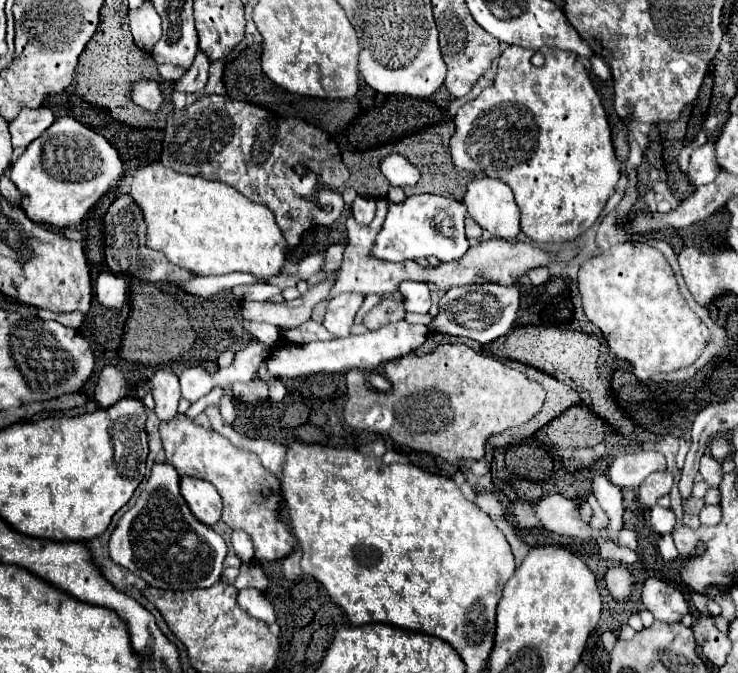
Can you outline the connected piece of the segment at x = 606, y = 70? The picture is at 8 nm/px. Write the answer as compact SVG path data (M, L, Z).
M594 55L594 57L590 59L590 63L592 63L592 71L594 71L594 75L598 75L602 81L608 81L608 79L610 79L610 67L608 67L606 59Z

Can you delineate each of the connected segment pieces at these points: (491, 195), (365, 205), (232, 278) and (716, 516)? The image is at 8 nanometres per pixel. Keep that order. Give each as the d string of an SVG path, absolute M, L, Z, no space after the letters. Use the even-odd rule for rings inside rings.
M474 177L468 183L464 205L476 223L496 239L516 239L520 233L520 211L512 189L490 177Z
M358 195L356 201L352 203L352 215L360 225L368 225L374 219L374 211L376 211L376 201L372 197Z
M232 273L232 275L222 276L200 276L194 275L186 281L178 281L178 289L182 289L184 293L190 295L200 295L204 299L208 299L227 288L234 285L244 285L244 283L254 283L256 277L248 275L248 273Z
M705 505L699 513L702 525L715 525L721 520L721 508L719 505Z

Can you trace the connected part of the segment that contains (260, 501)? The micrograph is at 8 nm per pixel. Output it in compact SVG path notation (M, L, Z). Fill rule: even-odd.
M178 415L168 423L160 423L160 435L166 461L172 463L180 475L206 479L218 489L224 501L222 521L230 529L244 529L252 537L258 561L278 561L292 553L296 547L296 537L292 535L288 523L284 523L278 515L284 501L280 483L270 471L262 467L256 453L234 447L226 437L196 425L186 415Z

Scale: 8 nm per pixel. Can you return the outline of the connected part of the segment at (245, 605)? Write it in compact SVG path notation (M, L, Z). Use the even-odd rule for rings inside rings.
M246 587L238 591L238 605L252 617L264 621L264 623L274 623L276 621L276 611L272 607L272 603L256 589Z

